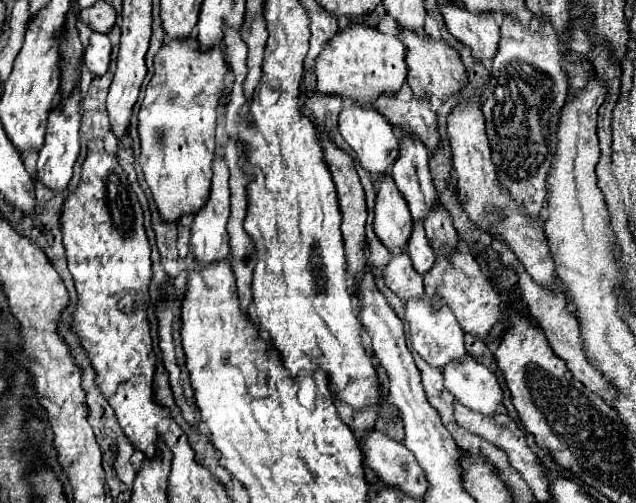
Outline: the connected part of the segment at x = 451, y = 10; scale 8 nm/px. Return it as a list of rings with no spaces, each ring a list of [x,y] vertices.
[[[445,3],[441,9],[443,21],[449,33],[463,45],[471,49],[471,55],[479,63],[489,63],[497,55],[499,49],[499,23],[493,13],[489,15],[473,15],[465,11],[461,5]]]

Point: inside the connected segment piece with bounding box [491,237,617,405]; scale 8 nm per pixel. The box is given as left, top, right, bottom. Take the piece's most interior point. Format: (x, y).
(560, 327)

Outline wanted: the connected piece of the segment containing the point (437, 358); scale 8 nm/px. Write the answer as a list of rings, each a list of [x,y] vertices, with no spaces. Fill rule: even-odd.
[[[421,297],[415,301],[407,303],[407,313],[405,313],[409,325],[411,325],[411,343],[413,349],[435,369],[443,371],[449,363],[459,363],[463,361],[465,347],[463,347],[463,331],[461,327],[457,327],[453,313],[449,311],[449,307],[441,307],[441,309],[433,309],[431,299],[429,297]]]

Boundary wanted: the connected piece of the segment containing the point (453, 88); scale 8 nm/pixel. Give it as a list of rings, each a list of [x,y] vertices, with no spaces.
[[[399,27],[399,39],[407,45],[407,83],[417,97],[427,97],[433,103],[441,105],[449,97],[461,93],[463,85],[467,83],[467,71],[457,55],[455,49],[451,49],[443,39],[417,39],[417,35],[405,35]]]

